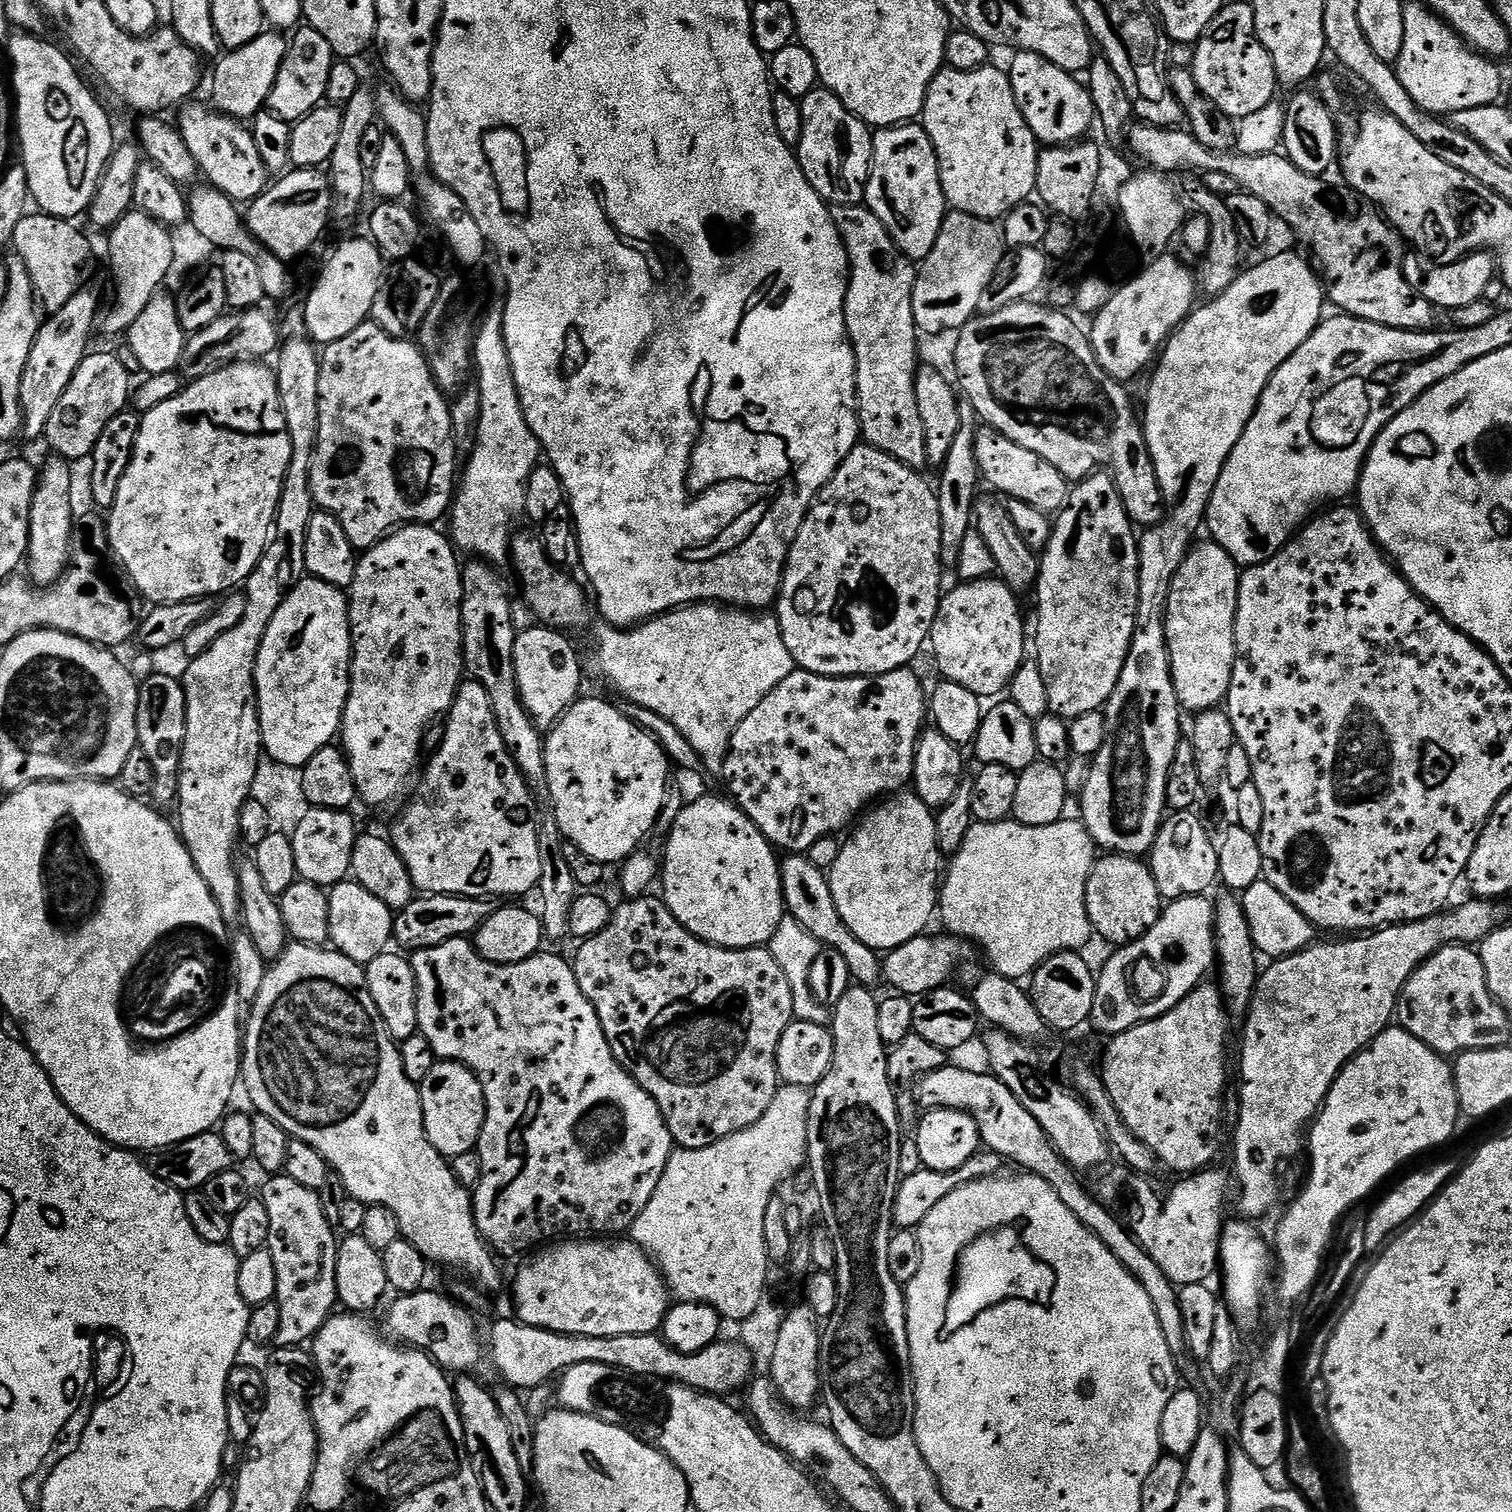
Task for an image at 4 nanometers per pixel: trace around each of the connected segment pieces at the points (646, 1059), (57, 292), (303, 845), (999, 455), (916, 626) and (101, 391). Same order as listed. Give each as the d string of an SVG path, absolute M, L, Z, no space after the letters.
M645 894L623 901L625 904L616 904L612 910L610 922L602 931L587 937L584 944L576 952L574 959L574 971L578 978L578 986L582 994L594 1006L598 1018L602 1022L602 1030L606 1034L606 1042L610 1042L610 1050L614 1058L627 1072L632 1075L642 1087L649 1092L658 1102L658 1106L664 1115L664 1121L668 1123L668 1129L672 1135L672 1143L676 1148L705 1148L719 1140L726 1140L730 1134L738 1130L746 1130L770 1110L770 1102L774 1102L774 1094L782 1086L776 1055L778 1054L778 1042L782 1042L782 1034L786 1026L790 1026L794 1019L793 995L790 982L782 972L782 967L774 960L769 949L761 946L758 948L720 948L716 944L708 944L700 940L694 934L690 934L674 918L674 914L665 906L663 899Z
M26 214L22 222L18 222L11 247L16 248L15 255L30 274L39 307L45 313L55 314L64 309L66 302L70 302L70 298L74 298L74 294L80 291L80 275L88 264L92 248L87 238L72 225L75 223L71 219L47 214L32 215Z
M309 807L308 813L296 824L296 829L291 829L290 835L292 845L294 846L294 862L296 863L296 875L299 879L318 885L319 888L328 890L333 884L343 884L349 879L352 871L352 855L358 829L356 829L356 820L348 810L339 808L314 808Z
M987 426L981 427L976 433L974 454L980 467L980 476L1001 497L1030 502L1034 510L1042 510L1049 514L1059 513L1068 502L1070 482L1046 458L1038 458L1026 446L1018 446L1010 442L1010 438L1003 436L998 430Z
M867 442L857 443L853 448L851 454L848 455L842 462L842 466L836 468L836 473L830 478L828 485L818 493L815 500L812 502L812 508L806 514L806 518L802 522L802 526L798 530L798 534L794 538L794 542L790 546L788 551L788 561L784 567L784 577L780 583L780 595L776 597L774 605L774 615L780 622L780 629L782 630L782 638L786 642L786 650L790 650L790 654L794 658L797 669L805 672L813 672L819 676L881 676L887 672L893 672L899 668L907 668L913 662L912 659L920 652L920 647L929 643L932 635L932 624L936 621L936 615L940 609L940 601L942 599L942 587L940 588L940 572L942 573L942 565L940 563L940 547L942 546L942 526L940 525L940 519L938 518L938 498L936 497L936 489L930 483L927 484L923 480L921 473L917 469L906 466L902 461L895 460L890 454L886 454L882 450L873 448L871 444Z
M89 351L78 370L74 370L74 378L70 386L66 386L66 394L58 398L58 406L54 406L50 422L46 422L43 439L48 440L55 455L69 462L91 456L94 446L98 446L98 438L102 438L102 430L106 430L114 414L129 407L133 392L132 376L114 353Z

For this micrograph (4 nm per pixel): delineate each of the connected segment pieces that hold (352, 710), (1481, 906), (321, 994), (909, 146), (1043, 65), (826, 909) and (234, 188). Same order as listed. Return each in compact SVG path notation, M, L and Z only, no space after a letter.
M406 524L391 532L380 540L372 548L367 549L359 557L356 566L356 577L350 589L348 601L348 621L352 627L352 681L348 691L348 701L344 707L342 721L342 740L344 736L343 751L348 757L348 765L352 771L352 777L356 783L356 791L361 801L365 800L372 808L380 808L383 804L392 804L404 792L412 771L421 763L420 754L424 747L424 735L430 727L435 725L441 718L447 717L448 711L456 697L462 681L466 676L464 666L464 635L460 629L462 622L462 564L456 561L457 549L451 539L439 532L439 527L427 524Z
M1468 898L1465 904L1457 906L1453 912L1441 910L1434 916L1427 916L1424 920L1409 920L1403 924L1390 924L1379 930L1369 931L1367 934L1356 934L1351 938L1332 938L1329 944L1313 942L1301 952L1295 952L1289 956L1281 956L1273 959L1268 969L1259 973L1256 988L1252 991L1252 1002L1248 1006L1244 1024L1244 1045L1240 1048L1240 1117L1236 1120L1236 1149L1233 1150L1232 1164L1236 1167L1236 1180L1240 1183L1240 1208L1245 1217L1264 1216L1272 1212L1280 1204L1284 1196L1284 1187L1288 1184L1288 1176L1284 1171L1288 1168L1288 1160L1292 1160L1306 1148L1306 1129L1316 1119L1321 1108L1324 1107L1324 1099L1332 1084L1338 1078L1345 1066L1354 1059L1358 1053L1367 1048L1378 1034L1382 1034L1393 1023L1398 1012L1398 1001L1403 992L1406 982L1412 977L1413 972L1425 964L1438 949L1445 946L1476 946L1484 940L1496 928L1503 928L1509 923L1507 903L1499 899L1486 900L1483 898Z
M289 943L279 960L265 971L264 985L262 990L258 990L256 1001L250 1005L250 1012L252 1017L249 1020L247 1017L246 1031L242 1036L242 1084L248 1087L248 1096L256 1107L255 1111L278 1122L278 1126L282 1126L282 1130L287 1132L291 1139L306 1142L314 1150L318 1150L318 1154L328 1163L329 1169L344 1183L344 1191L351 1199L361 1200L365 1206L381 1204L394 1210L394 1214L398 1214L401 1237L410 1241L424 1255L425 1260L433 1265L449 1264L452 1268L461 1268L462 1271L469 1272L481 1289L498 1287L500 1268L496 1265L497 1257L476 1225L476 1215L472 1209L472 1192L453 1174L451 1163L441 1156L438 1149L428 1140L424 1129L424 1111L419 1087L410 1078L406 1078L397 1041L393 1040L386 1022L382 1022L382 1014L378 1014L374 998L370 998L365 969L343 956L341 952L329 950L327 947Z
M919 123L882 128L873 135L872 169L863 203L871 212L878 214L909 260L922 261L928 257L930 250L934 250L934 242L938 242L942 222L950 209L942 190L934 146Z
M1017 51L1013 56L1016 57L1012 65L1007 65L1006 71L1018 110L1022 110L1022 118L1026 118L1026 126L1030 126L1037 141L1044 146L1063 146L1083 141L1097 119L1087 87L1081 81L1079 84L1069 69L1054 66L1054 62L1038 54Z
M790 854L781 861L781 880L787 913L821 945L838 950L842 958L846 959L853 981L863 987L875 987L883 973L881 957L860 939L855 938L853 932L842 922L837 906L834 905L833 894L830 892L827 873L814 866L805 855Z
M196 102L185 103L179 109L181 112L178 127L182 138L186 138L186 146L190 146L190 154L194 154L194 162L200 167L203 179L208 179L205 181L211 187L218 189L222 194L226 194L233 202L241 202L240 200L251 202L259 198L270 183L270 171L264 165L262 155L259 154L258 147L255 146L251 131L241 121L225 116L223 112L207 103L205 103L206 105L192 103Z

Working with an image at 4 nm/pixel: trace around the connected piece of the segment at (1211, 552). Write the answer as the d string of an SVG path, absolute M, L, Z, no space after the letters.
M1197 543L1182 562L1178 574L1174 574L1164 619L1174 690L1181 709L1189 714L1206 712L1209 708L1223 705L1227 701L1236 657L1234 622L1242 572L1221 544L1207 543Z

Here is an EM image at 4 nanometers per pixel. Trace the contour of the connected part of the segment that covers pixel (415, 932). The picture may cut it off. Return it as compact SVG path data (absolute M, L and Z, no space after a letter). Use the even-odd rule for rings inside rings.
M421 895L395 913L392 925L395 943L400 943L401 949L415 950L442 946L442 942L471 937L480 929L482 922L486 922L486 918L492 915L493 905L488 904L491 903L487 899L474 896Z

